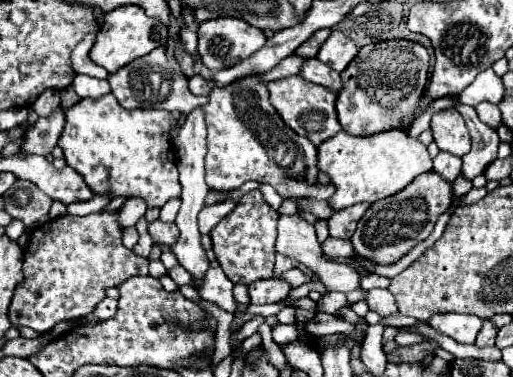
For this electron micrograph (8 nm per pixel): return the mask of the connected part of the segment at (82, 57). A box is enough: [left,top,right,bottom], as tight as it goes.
[72,36,108,78]

